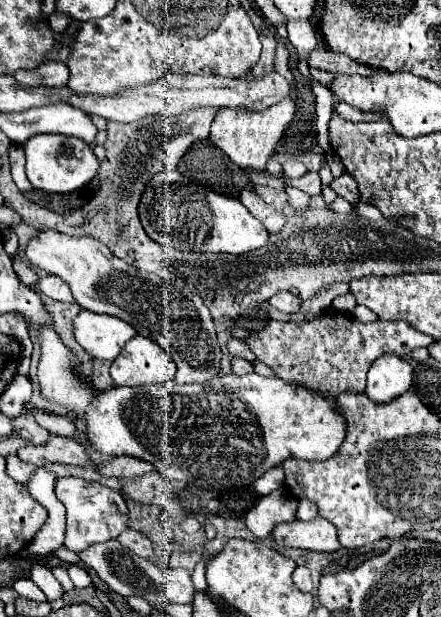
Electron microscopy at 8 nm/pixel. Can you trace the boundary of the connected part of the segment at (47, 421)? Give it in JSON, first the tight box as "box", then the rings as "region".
{"box":[25,401,76,437],"region":[[[30,401],[25,402],[25,409],[32,410],[37,423],[48,430],[51,434],[59,434],[72,437],[76,433],[75,426],[66,415],[47,415],[36,410],[35,405]]]}

